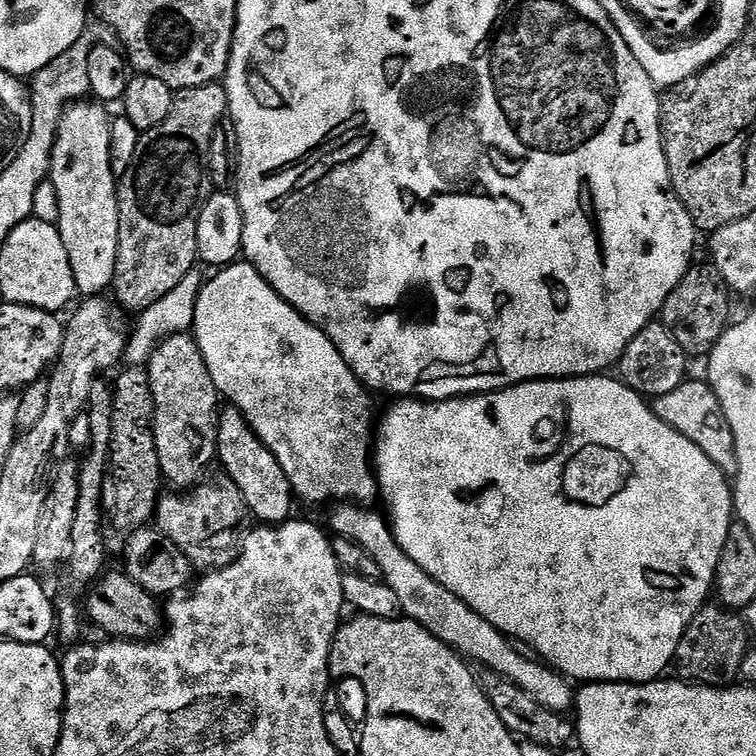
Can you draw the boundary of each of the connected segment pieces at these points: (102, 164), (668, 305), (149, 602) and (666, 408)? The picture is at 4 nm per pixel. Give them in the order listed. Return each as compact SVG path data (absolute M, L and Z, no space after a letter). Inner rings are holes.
M76 102L64 109L64 116L60 120L60 128L56 131L56 141L52 146L52 161L48 163L48 174L50 182L54 186L54 190L58 196L58 227L62 236L62 246L66 248L66 254L70 260L70 270L74 274L74 282L76 283L76 291L81 297L99 296L107 293L112 287L112 279L114 278L114 270L116 269L116 259L118 258L118 226L120 225L120 203L116 197L118 191L118 178L112 173L112 163L110 162L110 116L103 112L105 109L99 103Z
M696 262L684 275L682 282L674 286L670 298L666 298L659 319L668 327L670 334L674 334L678 346L682 346L682 350L688 353L689 357L704 358L730 327L728 296L730 297L728 283L724 281L715 264Z
M123 570L105 571L87 589L88 597L82 600L87 619L104 631L105 637L117 640L151 640L161 631L162 608L157 597L151 596L138 586ZM89 591L89 592L88 592ZM160 628L160 630L159 630ZM157 631L157 632L156 632Z
M685 379L684 383L678 386L678 390L670 390L670 394L655 397L654 410L658 418L666 422L666 426L678 430L682 438L690 438L690 442L694 442L694 446L698 446L698 450L702 450L702 454L706 454L706 458L710 458L710 462L718 466L718 470L726 474L735 473L738 466L736 443L730 430L730 422L726 422L722 402L718 402L711 384L703 379L692 379Z

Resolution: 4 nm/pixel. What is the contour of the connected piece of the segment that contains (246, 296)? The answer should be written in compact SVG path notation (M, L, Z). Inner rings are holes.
M237 262L227 265L215 273L216 277L209 279L196 295L196 309L194 322L190 332L196 338L196 345L206 362L206 370L214 382L216 391L231 407L235 408L247 424L249 430L255 434L274 454L278 466L282 466L282 474L290 482L297 501L305 500L308 504L328 504L333 502L355 502L361 506L367 505L368 500L377 499L378 485L373 461L370 459L370 449L374 444L374 416L372 420L372 404L368 401L369 389L361 384L360 379L350 370L350 366L342 358L342 354L330 342L330 338L321 328L312 325L305 316L301 316L296 309L291 308L285 300L273 290L262 278L262 274L255 266L247 262Z

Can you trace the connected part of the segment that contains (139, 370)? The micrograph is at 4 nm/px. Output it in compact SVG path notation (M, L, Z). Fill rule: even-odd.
M140 366L125 369L125 372L117 371L116 381L113 379L110 384L114 406L110 480L113 485L116 483L112 492L112 524L121 534L145 527L155 517L156 503L162 495L160 463L152 429L154 398L150 394L148 373Z

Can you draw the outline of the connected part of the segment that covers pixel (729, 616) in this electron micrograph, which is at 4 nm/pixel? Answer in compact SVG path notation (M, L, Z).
M709 602L692 619L690 626L686 626L686 634L682 634L682 642L678 642L675 675L694 684L711 684L714 688L731 685L739 677L742 658L750 651L748 639L748 625L739 611Z

